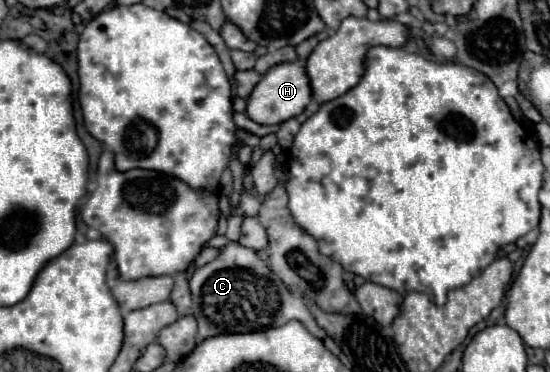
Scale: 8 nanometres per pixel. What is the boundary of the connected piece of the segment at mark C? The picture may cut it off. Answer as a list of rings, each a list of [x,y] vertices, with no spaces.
[[[229,242],[219,250],[219,256],[197,268],[189,280],[193,294],[193,316],[199,324],[197,342],[225,332],[253,332],[269,326],[281,326],[289,320],[299,320],[313,336],[327,338],[327,332],[315,322],[303,298],[285,290],[285,284],[269,270],[255,250]]]

